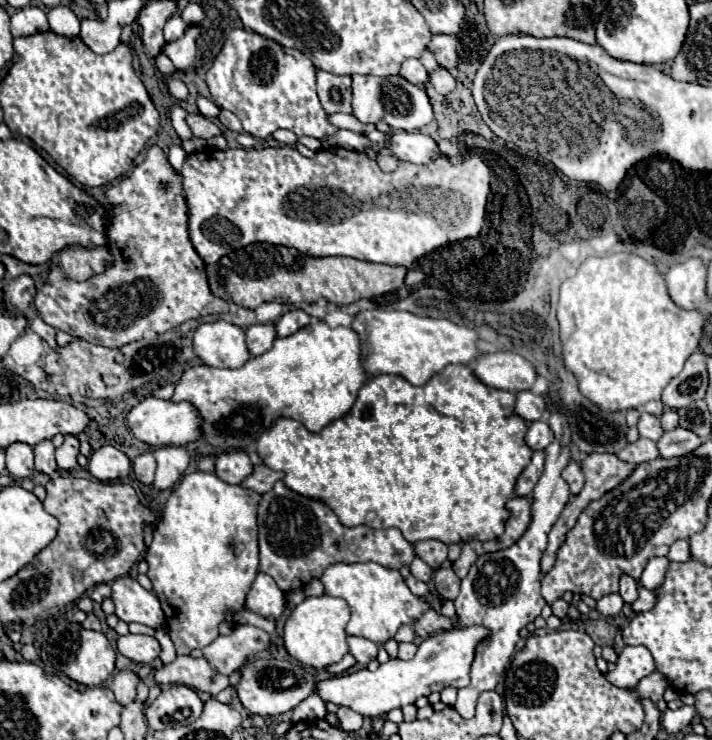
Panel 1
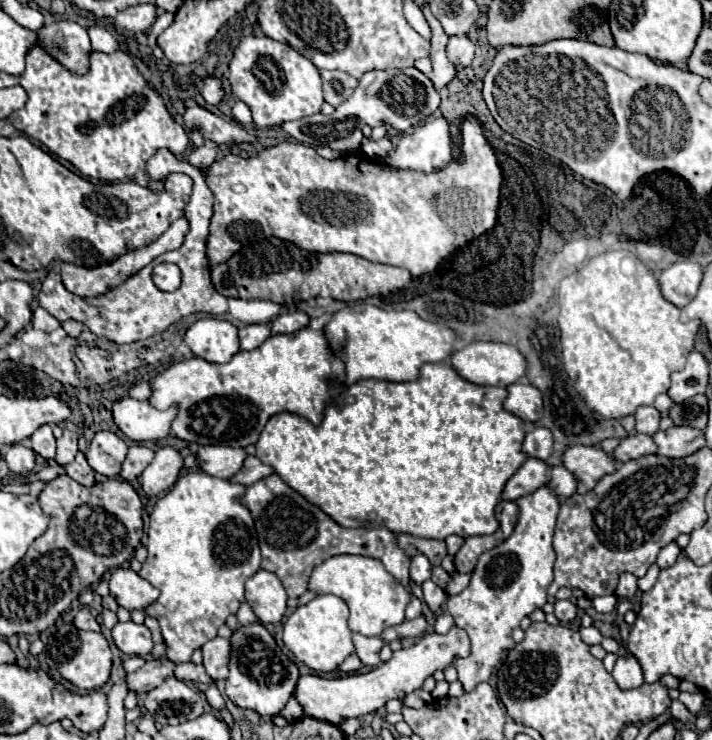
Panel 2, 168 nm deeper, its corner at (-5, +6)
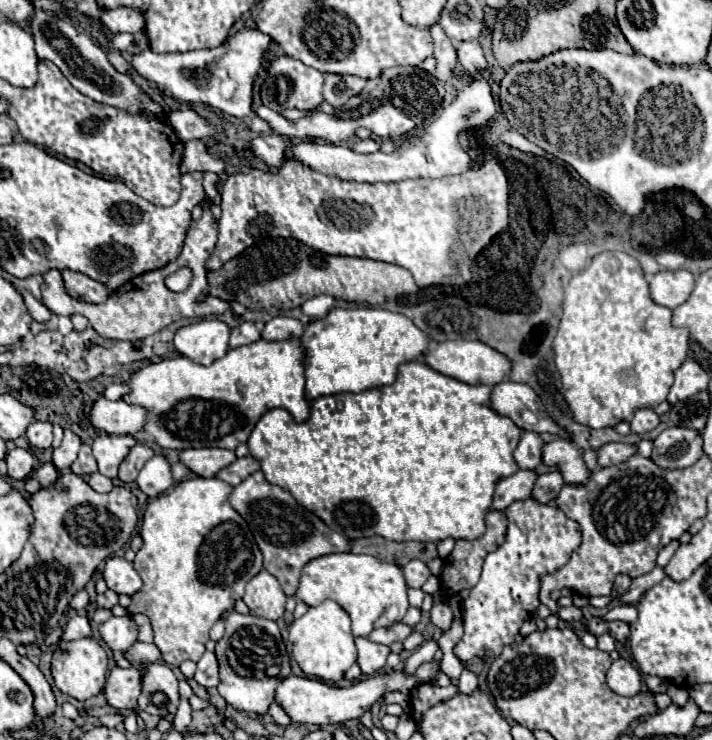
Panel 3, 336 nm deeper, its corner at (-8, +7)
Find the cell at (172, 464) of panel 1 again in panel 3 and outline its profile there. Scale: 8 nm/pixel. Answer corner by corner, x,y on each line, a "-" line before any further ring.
156,455
152,457
140,471
138,479
136,479
138,487
152,499
158,497
160,493
164,493
166,489
170,489
174,485
174,479
170,475
170,465
166,461
166,457

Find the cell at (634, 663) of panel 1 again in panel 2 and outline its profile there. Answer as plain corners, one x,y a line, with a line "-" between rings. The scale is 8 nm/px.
625,654
625,656
617,658
615,668
613,668
613,678
619,684
619,688
623,688
623,690
637,688
645,682
641,662
637,662
637,658
633,654

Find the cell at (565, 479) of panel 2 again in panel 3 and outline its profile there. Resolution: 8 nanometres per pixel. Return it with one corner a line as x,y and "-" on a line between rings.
550,471
550,473
544,473
536,479
536,485
532,489
532,497
540,503
550,503
558,497
560,489
564,485
564,479
558,471

